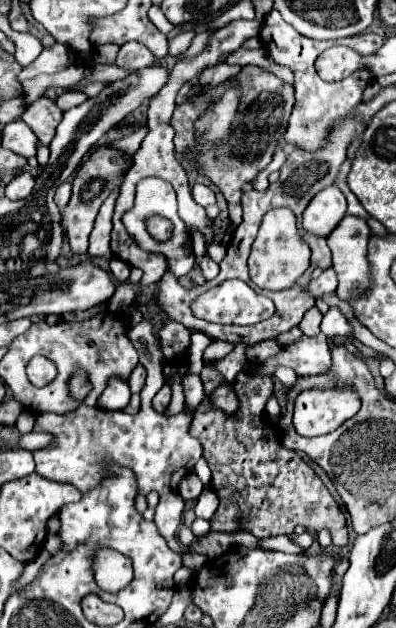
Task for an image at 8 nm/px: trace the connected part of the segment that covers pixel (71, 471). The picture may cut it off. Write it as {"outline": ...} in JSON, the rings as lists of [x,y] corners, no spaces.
{"outline":[[[143,318],[137,326],[129,330],[129,340],[139,352],[139,364],[147,370],[147,390],[141,390],[141,410],[135,416],[129,416],[125,412],[109,412],[103,408],[89,408],[81,404],[75,412],[69,414],[39,414],[35,418],[34,431],[43,431],[53,438],[49,448],[35,450],[35,464],[37,472],[49,480],[61,478],[61,482],[71,482],[81,492],[91,490],[97,486],[105,474],[101,460],[113,458],[119,466],[129,466],[139,484],[139,492],[147,494],[151,490],[157,490],[161,500],[156,507],[153,521],[159,533],[166,539],[168,546],[177,554],[182,555],[182,545],[176,540],[175,533],[182,523],[183,498],[177,492],[179,480],[189,474],[195,466],[195,462],[201,458],[203,448],[199,440],[195,440],[189,434],[189,424],[193,418],[193,412],[197,410],[197,404],[205,398],[203,382],[199,374],[186,374],[182,380],[182,387],[185,395],[187,408],[171,416],[169,420],[161,416],[153,406],[151,400],[163,386],[163,362],[165,356],[161,356],[161,344],[157,344],[157,336],[153,330],[153,324]]]}

